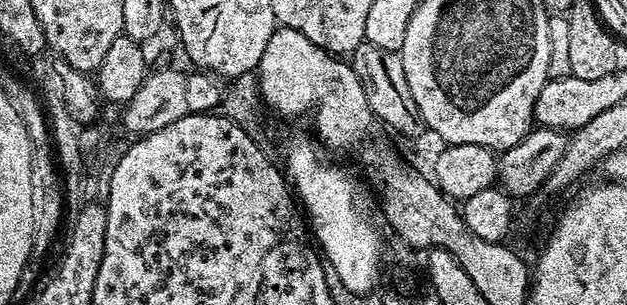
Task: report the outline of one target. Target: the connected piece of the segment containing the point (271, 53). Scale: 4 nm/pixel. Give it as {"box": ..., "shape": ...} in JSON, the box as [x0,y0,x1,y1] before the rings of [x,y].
{"box":[256,25,375,150],"shape":[[[278,25],[271,40],[267,40],[267,48],[263,51],[263,60],[259,60],[256,74],[265,106],[269,105],[281,118],[309,118],[313,125],[312,133],[333,150],[349,150],[359,145],[375,125],[373,110],[367,104],[367,92],[363,92],[363,84],[359,84],[359,76],[355,76],[352,65],[319,48],[319,44],[311,44],[311,40],[307,40],[303,32],[295,32],[295,28]]]}

